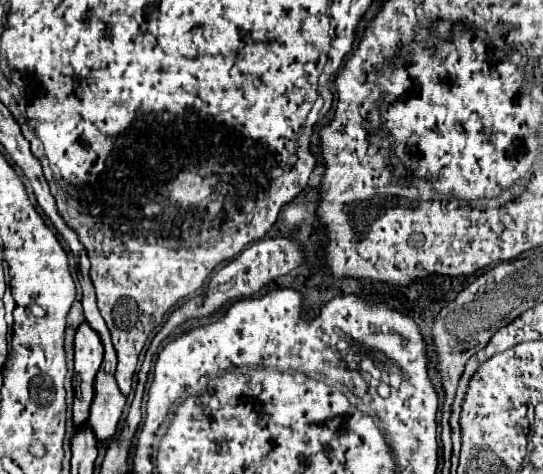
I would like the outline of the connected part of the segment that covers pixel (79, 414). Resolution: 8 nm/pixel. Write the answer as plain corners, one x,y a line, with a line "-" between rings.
80,324
74,336
74,424
80,426
88,420
90,402
94,396
94,376
102,364
104,352
98,332
88,324

